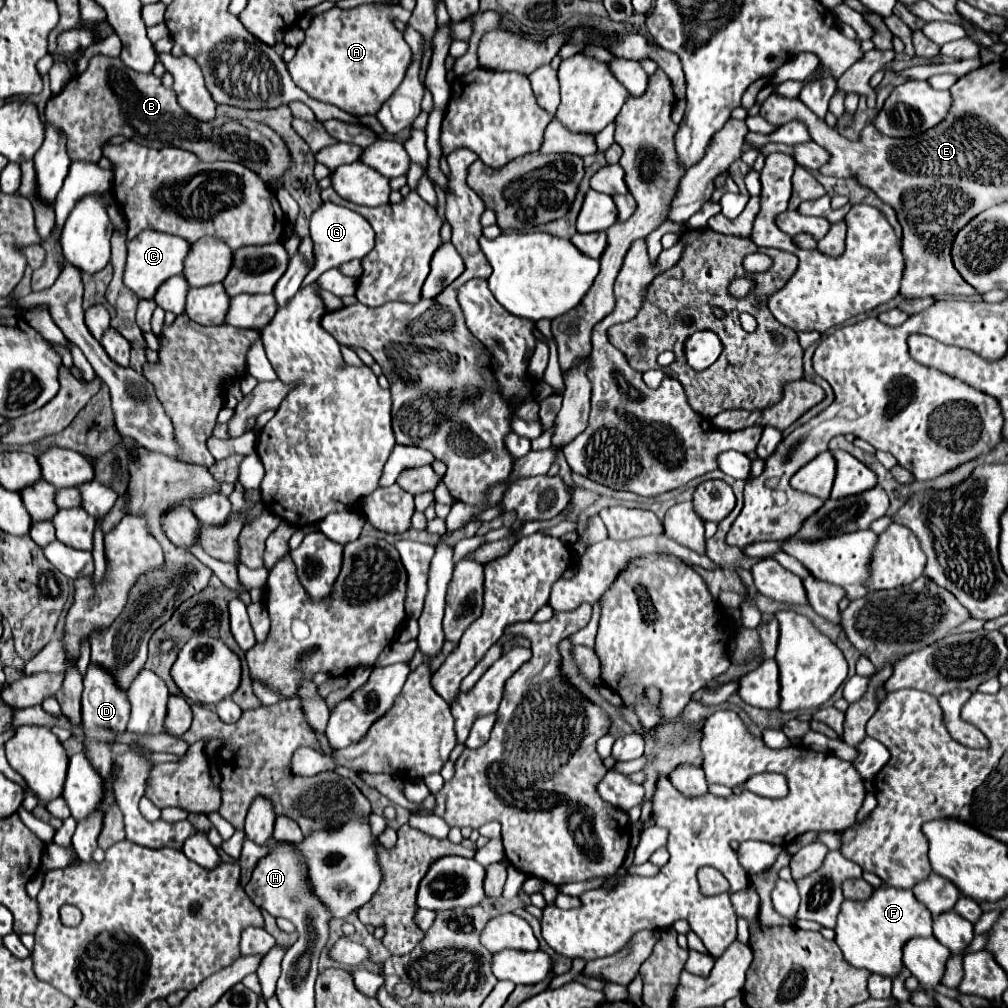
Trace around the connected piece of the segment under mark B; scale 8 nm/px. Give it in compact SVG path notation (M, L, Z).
M94 56L84 74L74 76L60 94L54 94L48 100L46 120L66 136L66 150L72 162L98 162L102 158L100 148L108 138L122 134L124 138L148 148L174 146L194 152L204 162L230 160L244 164L262 176L264 182L282 178L290 166L290 152L272 128L252 120L196 120L180 108L172 88L164 88L154 74L144 76L140 72L132 72L132 68L124 66L120 58L114 58L112 70L112 58Z

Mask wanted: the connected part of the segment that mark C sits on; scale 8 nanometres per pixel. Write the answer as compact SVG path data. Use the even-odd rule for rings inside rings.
M144 230L136 238L126 242L128 256L126 256L126 268L124 268L124 286L130 288L138 298L152 298L156 294L156 286L160 286L170 276L182 274L184 256L188 254L190 244L186 240L180 240L178 236L156 232L156 230Z

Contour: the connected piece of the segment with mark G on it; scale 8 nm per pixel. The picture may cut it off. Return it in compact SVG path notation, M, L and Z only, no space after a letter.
M324 202L310 218L310 236L314 240L314 254L316 254L316 266L303 280L301 288L315 282L322 272L330 268L338 268L344 262L350 262L354 258L364 258L374 248L374 230L368 224L368 220L344 206L336 206L332 202Z

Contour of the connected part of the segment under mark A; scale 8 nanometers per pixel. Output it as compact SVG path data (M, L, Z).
M364 4L352 10L332 8L328 12L318 14L306 30L306 38L298 46L296 56L286 66L294 84L310 98L334 104L352 116L366 116L376 114L384 100L388 100L388 96L392 96L392 92L400 86L410 56L412 54L408 52L408 44L404 44L402 32L398 32L392 24L392 10L382 4Z

